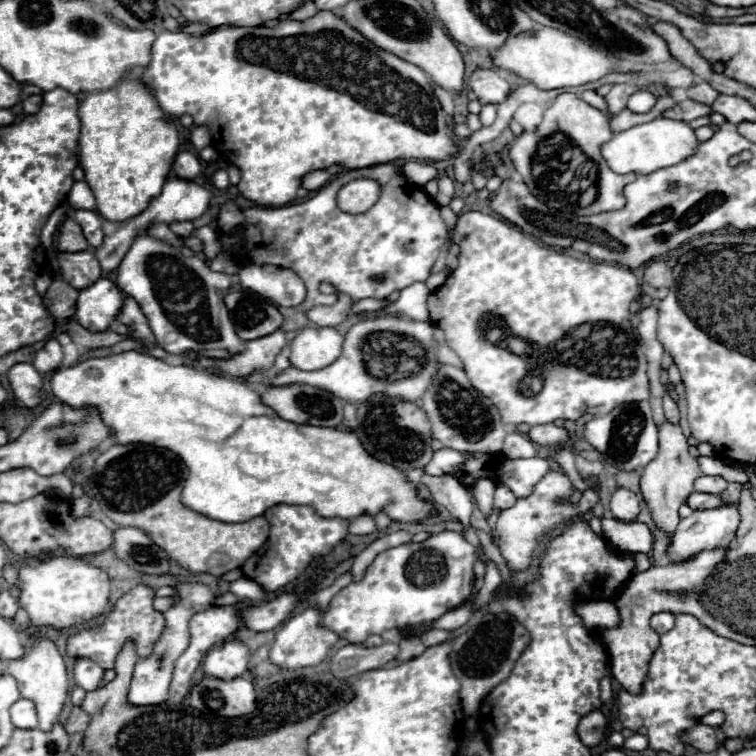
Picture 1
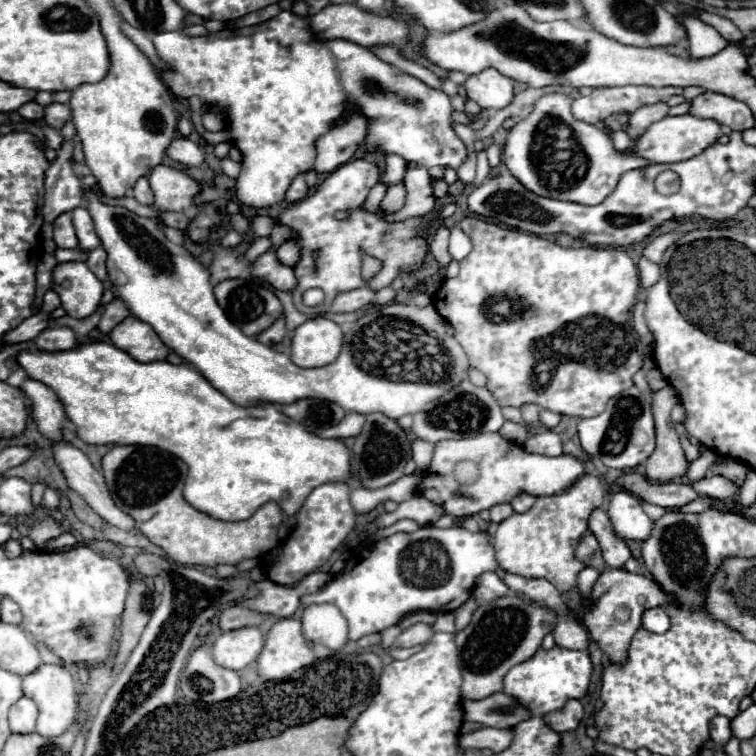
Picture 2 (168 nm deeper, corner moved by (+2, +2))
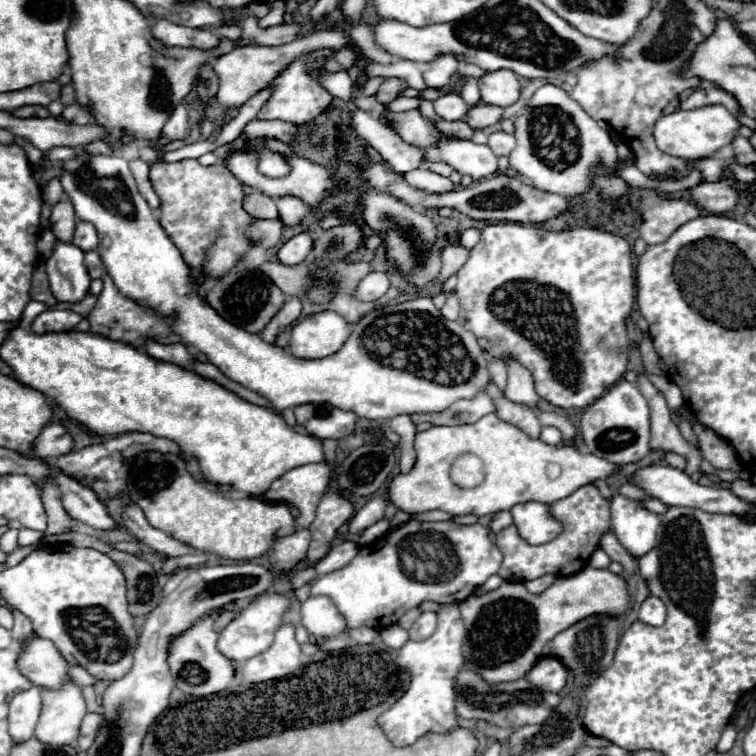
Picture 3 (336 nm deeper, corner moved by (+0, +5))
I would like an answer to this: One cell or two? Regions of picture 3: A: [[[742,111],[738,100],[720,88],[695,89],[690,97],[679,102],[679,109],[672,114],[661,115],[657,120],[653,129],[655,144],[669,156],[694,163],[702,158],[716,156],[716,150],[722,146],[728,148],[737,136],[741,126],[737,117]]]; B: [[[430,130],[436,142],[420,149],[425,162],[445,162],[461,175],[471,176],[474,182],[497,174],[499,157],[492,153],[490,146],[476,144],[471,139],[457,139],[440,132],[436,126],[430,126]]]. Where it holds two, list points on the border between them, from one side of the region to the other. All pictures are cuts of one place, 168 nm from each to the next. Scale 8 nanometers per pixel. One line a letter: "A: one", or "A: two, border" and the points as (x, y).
A: two, border (679, 109), (686, 110), (704, 105), (721, 104), (736, 117)
B: one

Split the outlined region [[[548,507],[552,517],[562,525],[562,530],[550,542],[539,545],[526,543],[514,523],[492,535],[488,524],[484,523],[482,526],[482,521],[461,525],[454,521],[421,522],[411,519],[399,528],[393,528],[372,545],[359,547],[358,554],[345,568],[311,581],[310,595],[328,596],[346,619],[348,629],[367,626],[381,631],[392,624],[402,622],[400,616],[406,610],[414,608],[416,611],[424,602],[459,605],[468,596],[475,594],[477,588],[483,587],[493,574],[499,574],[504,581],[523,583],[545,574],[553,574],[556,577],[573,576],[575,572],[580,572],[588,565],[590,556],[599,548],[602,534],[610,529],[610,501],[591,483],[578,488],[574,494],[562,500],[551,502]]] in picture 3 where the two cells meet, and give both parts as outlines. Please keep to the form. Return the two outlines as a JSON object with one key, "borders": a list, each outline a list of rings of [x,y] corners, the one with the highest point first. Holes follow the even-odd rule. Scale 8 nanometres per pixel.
{"borders":[[[[593,483],[578,488],[574,494],[562,500],[551,502],[548,507],[552,517],[562,525],[560,533],[550,542],[539,545],[526,543],[514,523],[493,535],[496,546],[503,554],[503,562],[497,574],[504,581],[525,583],[545,574],[573,576],[588,565],[590,556],[599,548],[602,534],[610,529],[610,501]]],[[[411,519],[399,528],[393,528],[372,545],[359,547],[358,554],[345,568],[311,581],[310,595],[328,596],[346,619],[348,629],[367,626],[381,631],[392,624],[402,622],[400,616],[406,610],[414,608],[416,611],[424,602],[459,605],[468,596],[475,594],[477,588],[483,587],[493,574],[497,574],[503,562],[503,554],[496,546],[488,524],[482,525],[482,521],[461,525],[454,521],[421,522]]]]}

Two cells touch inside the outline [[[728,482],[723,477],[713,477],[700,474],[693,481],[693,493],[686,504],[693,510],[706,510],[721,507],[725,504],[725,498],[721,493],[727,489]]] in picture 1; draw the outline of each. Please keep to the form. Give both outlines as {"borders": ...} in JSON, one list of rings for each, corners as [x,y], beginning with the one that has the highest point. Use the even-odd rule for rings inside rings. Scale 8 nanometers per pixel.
{"borders":[[[[700,474],[700,476],[693,481],[693,492],[721,494],[727,489],[728,482],[723,477],[713,477]]],[[[693,492],[686,504],[693,510],[706,510],[721,507],[725,504],[725,500],[721,494]]]]}

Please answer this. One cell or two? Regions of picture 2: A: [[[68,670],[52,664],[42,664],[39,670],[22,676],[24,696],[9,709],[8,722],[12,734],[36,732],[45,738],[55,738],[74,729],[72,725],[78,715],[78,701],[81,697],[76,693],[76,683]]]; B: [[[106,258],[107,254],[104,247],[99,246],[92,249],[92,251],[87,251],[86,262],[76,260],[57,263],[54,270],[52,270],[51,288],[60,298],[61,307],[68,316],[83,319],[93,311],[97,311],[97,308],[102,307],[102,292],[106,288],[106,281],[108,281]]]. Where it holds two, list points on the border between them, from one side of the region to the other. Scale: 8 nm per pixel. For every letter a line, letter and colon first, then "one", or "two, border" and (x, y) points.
A: two, border (24, 696), (26, 695), (35, 704), (38, 711), (34, 725), (35, 731)
B: two, border (86, 262), (88, 268), (104, 283)

